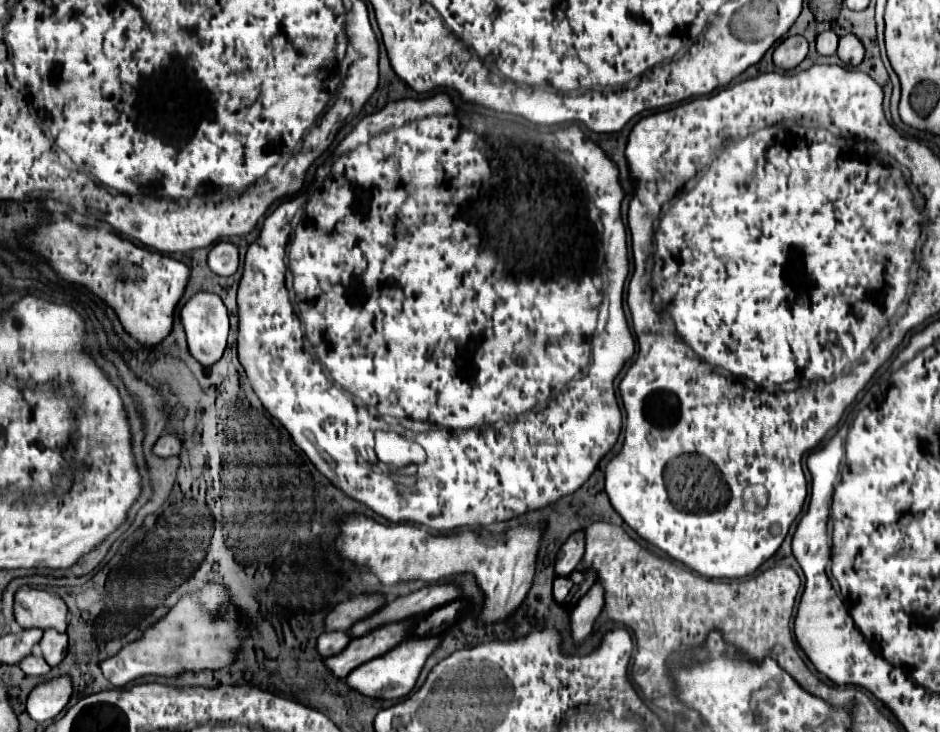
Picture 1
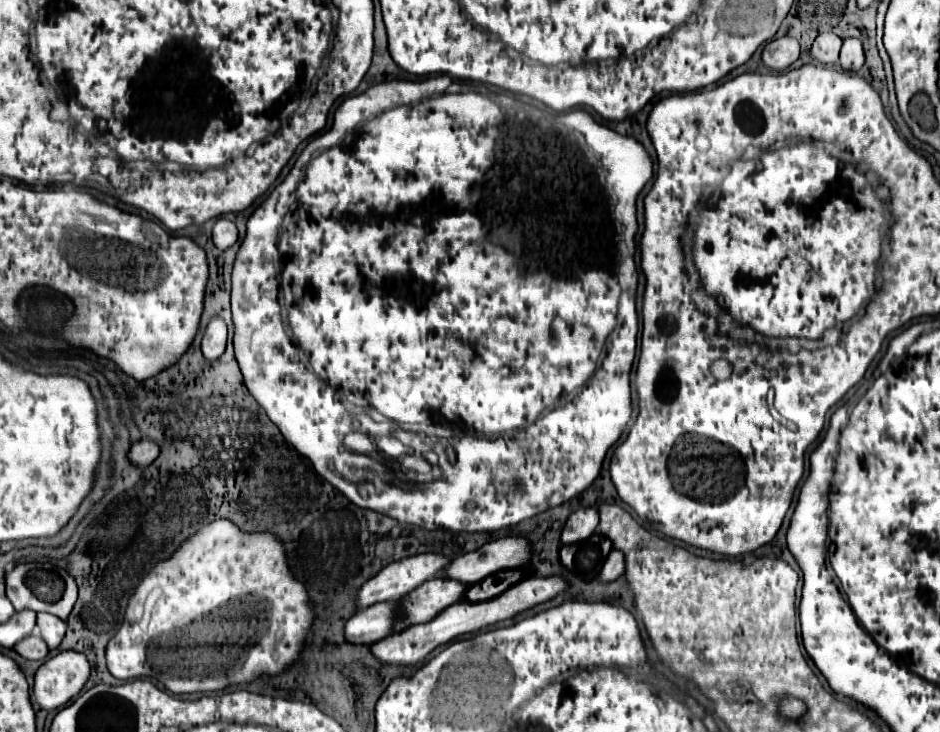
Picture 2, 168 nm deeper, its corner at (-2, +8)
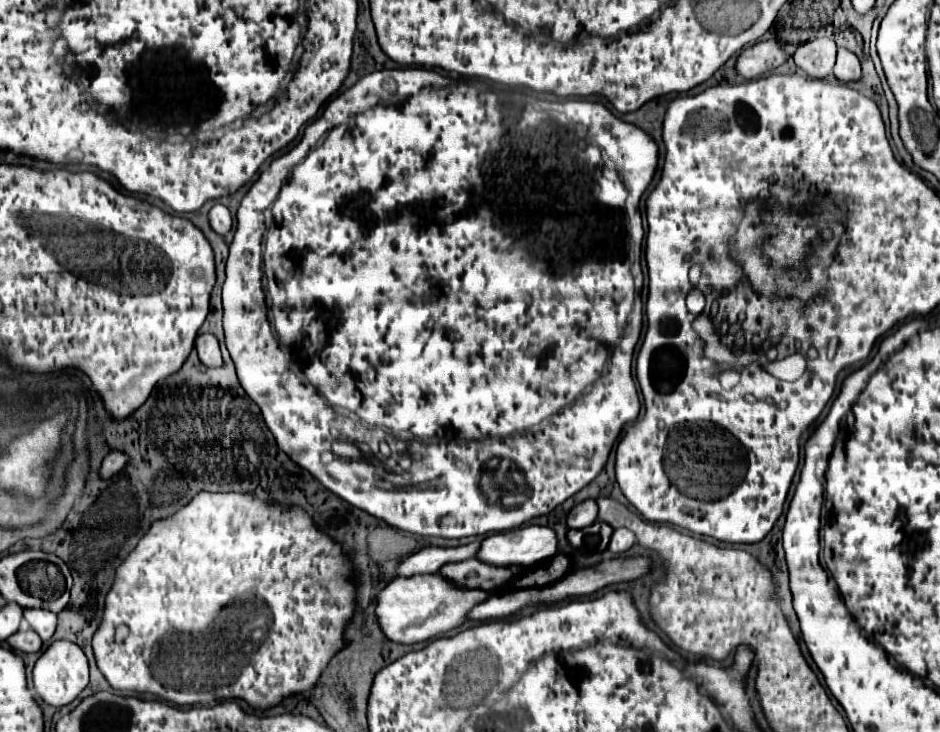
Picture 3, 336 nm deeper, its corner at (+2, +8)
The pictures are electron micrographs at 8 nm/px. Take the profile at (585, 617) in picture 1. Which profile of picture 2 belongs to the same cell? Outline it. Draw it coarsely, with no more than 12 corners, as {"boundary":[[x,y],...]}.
{"boundary":[[611,551],[599,583],[611,583],[623,575],[623,555]]}

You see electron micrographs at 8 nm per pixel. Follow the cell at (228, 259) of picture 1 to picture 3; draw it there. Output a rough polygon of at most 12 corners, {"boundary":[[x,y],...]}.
{"boundary":[[213,205],[209,223],[217,233],[231,229],[231,213],[225,205]]}

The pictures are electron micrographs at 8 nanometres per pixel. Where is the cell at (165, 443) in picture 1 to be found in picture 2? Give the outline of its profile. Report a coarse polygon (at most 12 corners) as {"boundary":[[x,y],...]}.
{"boundary":[[151,439],[133,443],[129,459],[149,467],[159,457],[159,445]]}

